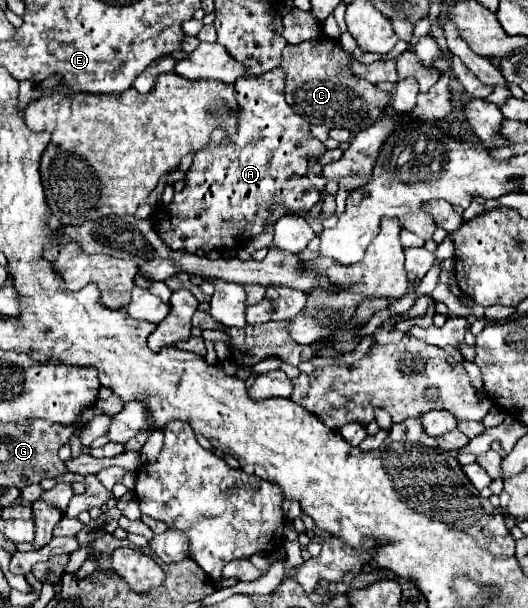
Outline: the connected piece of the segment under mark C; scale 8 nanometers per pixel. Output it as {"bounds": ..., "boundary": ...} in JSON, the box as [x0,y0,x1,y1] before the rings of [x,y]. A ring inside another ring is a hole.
{"bounds":[281,35,391,133],"boundary":[[[325,35],[299,45],[287,45],[281,61],[281,69],[285,71],[285,101],[289,101],[295,113],[307,115],[311,125],[345,127],[351,133],[369,127],[389,105],[391,93],[379,91],[369,81],[357,81],[357,77],[349,75],[345,69],[347,65],[349,55],[343,51],[339,41],[333,41]]]}

